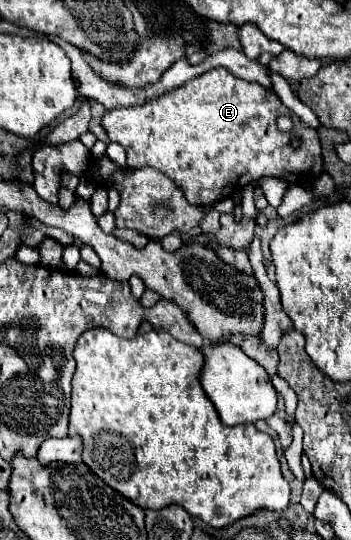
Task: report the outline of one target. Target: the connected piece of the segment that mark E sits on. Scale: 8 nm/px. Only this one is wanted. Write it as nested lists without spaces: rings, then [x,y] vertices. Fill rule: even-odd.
[[[222,67],[206,71],[186,81],[184,85],[146,101],[144,105],[106,111],[100,125],[108,133],[110,141],[120,143],[124,147],[130,167],[154,167],[164,175],[172,177],[178,185],[182,185],[190,205],[212,205],[224,197],[230,197],[234,187],[236,191],[240,191],[250,181],[262,177],[278,177],[288,183],[310,185],[322,175],[324,167],[322,145],[316,129],[304,125],[300,119],[294,119],[292,111],[282,105],[274,91],[264,89],[260,83],[238,79]],[[280,115],[288,115],[294,121],[292,133],[282,133],[276,127],[276,119]],[[292,135],[298,135],[302,139],[298,151],[292,151],[290,147]]]

